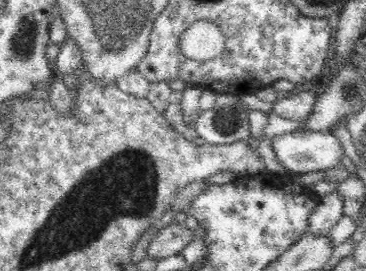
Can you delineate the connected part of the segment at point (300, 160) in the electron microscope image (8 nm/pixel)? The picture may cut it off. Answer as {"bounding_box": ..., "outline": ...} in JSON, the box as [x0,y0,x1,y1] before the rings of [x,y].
{"bounding_box":[272,130,345,173],"outline":[[[297,130],[272,138],[281,165],[295,173],[327,171],[341,166],[345,153],[331,132]]]}

